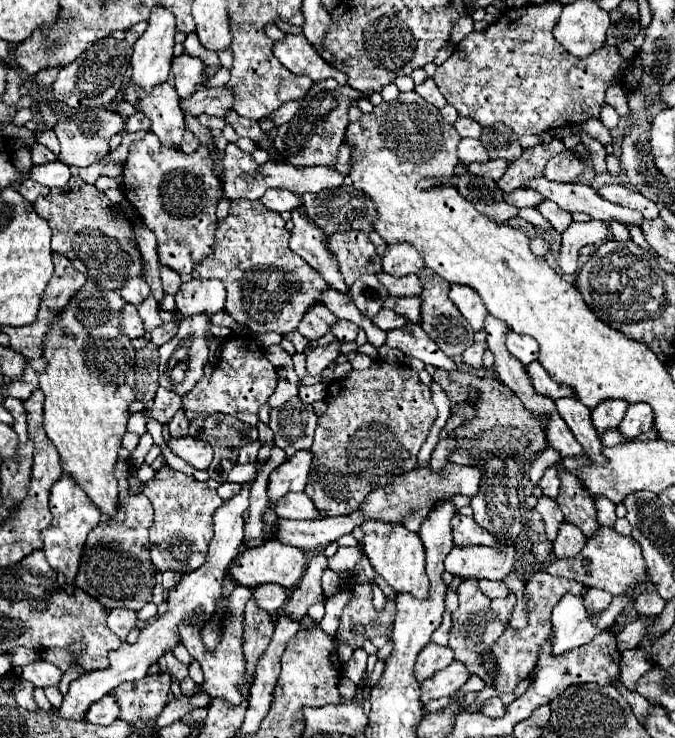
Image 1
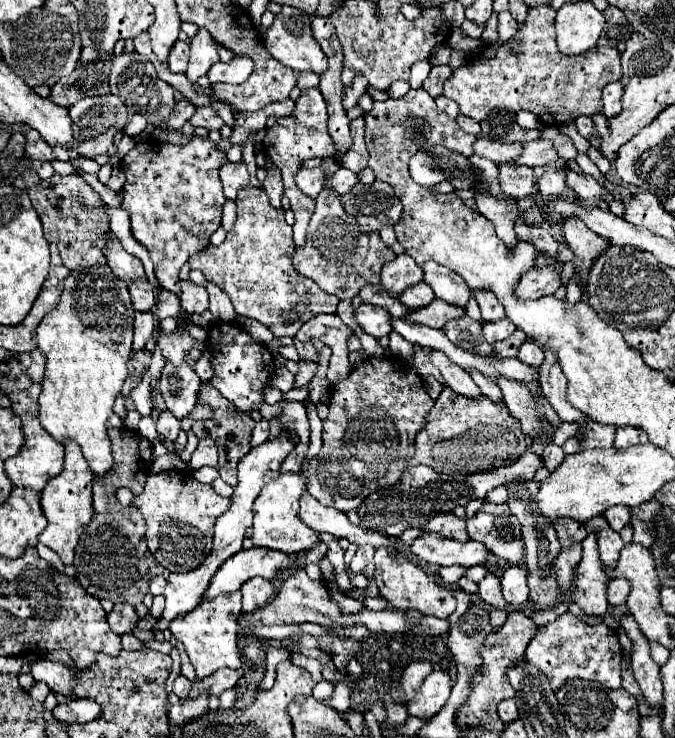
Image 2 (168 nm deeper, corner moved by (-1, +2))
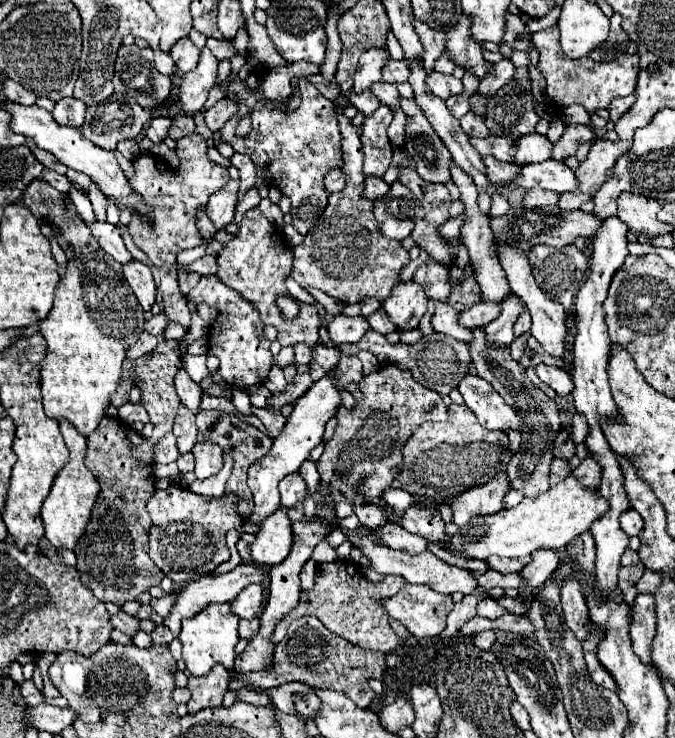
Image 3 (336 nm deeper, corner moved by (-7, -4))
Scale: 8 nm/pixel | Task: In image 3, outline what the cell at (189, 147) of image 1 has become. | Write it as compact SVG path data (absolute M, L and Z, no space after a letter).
M174 114L172 116L172 132L168 132L168 136L172 140L180 140L186 134L190 134L194 130L194 120L192 116L184 116L184 114Z

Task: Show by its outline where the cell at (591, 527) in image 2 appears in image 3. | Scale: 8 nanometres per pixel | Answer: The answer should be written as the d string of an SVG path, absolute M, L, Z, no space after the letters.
M628 548L624 552L624 556L622 556L620 574L618 574L618 588L620 588L620 592L622 592L622 596L624 596L628 606L634 604L634 598L638 594L636 582L642 578L642 572L644 572L644 564L640 562L638 552Z

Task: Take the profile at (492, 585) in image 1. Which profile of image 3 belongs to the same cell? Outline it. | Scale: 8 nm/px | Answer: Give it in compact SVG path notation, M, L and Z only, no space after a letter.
M484 598L484 600L480 600L480 602L478 602L478 606L476 606L476 614L478 614L478 616L482 616L482 618L496 620L496 618L500 618L502 614L506 614L506 610L504 610L502 606L498 606L494 600Z

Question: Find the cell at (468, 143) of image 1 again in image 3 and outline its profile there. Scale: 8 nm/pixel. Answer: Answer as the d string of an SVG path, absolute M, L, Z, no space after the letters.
M530 134L530 136L522 136L518 140L516 146L516 156L514 162L516 164L530 164L530 162L544 162L550 160L550 152L552 152L552 142L542 136L542 134Z

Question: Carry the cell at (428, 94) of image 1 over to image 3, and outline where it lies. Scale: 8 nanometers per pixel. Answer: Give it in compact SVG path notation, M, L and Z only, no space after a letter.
M438 72L428 74L428 76L426 76L426 84L428 84L428 88L430 88L436 96L440 96L442 100L446 100L446 98L462 92L462 82L460 82L458 78L446 76L446 74L438 74Z

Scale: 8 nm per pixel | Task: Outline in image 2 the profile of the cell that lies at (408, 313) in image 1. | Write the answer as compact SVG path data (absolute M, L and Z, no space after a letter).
M436 298L434 302L430 302L428 306L422 306L420 310L410 310L404 318L412 320L412 322L420 322L430 328L442 328L448 320L460 318L460 316L464 316L462 308L448 306L448 302Z

